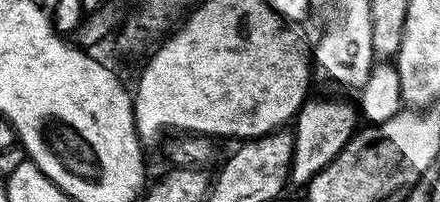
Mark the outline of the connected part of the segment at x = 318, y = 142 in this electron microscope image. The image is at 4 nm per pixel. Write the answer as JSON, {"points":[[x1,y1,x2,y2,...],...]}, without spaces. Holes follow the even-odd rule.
{"points":[[306,99,297,112,293,122,292,166,289,171,290,183,295,186,307,186,319,173,345,148,357,130,358,109,345,100],[357,123,357,125,355,125]]}

